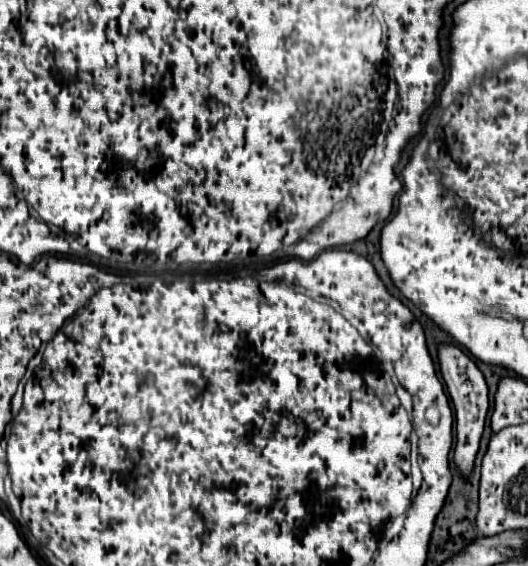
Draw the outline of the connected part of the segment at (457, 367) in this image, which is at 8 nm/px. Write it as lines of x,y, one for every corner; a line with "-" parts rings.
440,343
438,345
438,361
440,361
442,379
444,379
446,387
448,387
448,395
452,399
454,411
456,411
454,463
456,463
458,473
464,479
470,479
472,469
474,469
474,461
476,461
476,453
478,453
478,445
480,445
480,437
482,437
482,431
484,431
486,411
488,411
488,387
486,387
484,375
478,369
478,365
474,363
474,359
468,357
458,345

